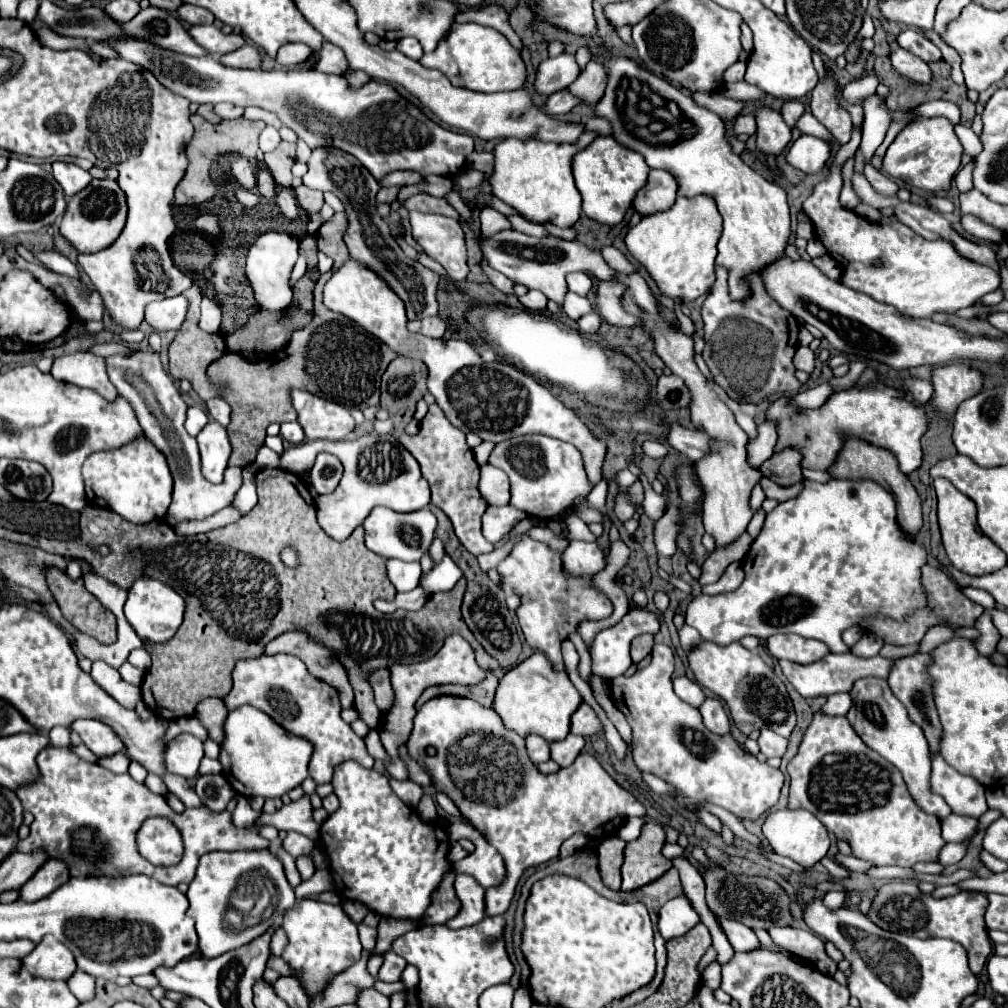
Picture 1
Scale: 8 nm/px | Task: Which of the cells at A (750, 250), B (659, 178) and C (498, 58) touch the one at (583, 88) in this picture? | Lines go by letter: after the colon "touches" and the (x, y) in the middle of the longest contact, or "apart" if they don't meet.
A: touches (606, 77)
B: apart
C: apart

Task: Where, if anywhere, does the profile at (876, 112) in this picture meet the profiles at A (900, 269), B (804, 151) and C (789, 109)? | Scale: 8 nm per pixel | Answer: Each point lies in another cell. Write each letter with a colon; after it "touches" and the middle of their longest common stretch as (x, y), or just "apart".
A: touches (860, 140)
B: apart
C: apart

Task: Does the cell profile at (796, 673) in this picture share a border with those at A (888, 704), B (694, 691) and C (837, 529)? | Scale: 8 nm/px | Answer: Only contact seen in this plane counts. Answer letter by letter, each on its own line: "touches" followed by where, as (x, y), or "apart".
A: touches (866, 676)
B: apart
C: touches (840, 652)

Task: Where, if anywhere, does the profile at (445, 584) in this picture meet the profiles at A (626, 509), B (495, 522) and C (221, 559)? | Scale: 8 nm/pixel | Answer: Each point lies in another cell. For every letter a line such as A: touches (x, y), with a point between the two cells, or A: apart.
A: apart
B: apart
C: touches (447, 590)

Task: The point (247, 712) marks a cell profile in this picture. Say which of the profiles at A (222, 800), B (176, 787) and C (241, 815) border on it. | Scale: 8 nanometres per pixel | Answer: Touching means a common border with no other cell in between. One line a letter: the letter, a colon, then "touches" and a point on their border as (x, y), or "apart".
A: touches (229, 782)
B: apart
C: touches (242, 795)

